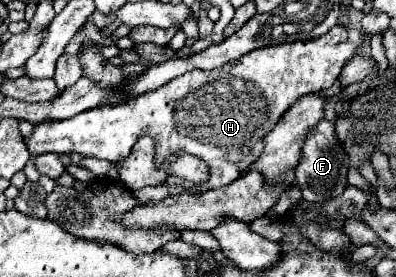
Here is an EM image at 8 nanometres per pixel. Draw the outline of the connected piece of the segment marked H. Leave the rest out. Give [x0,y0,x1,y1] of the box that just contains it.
[25,25,365,193]

